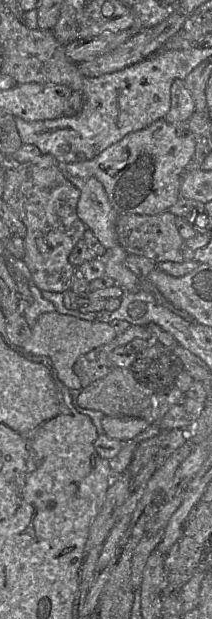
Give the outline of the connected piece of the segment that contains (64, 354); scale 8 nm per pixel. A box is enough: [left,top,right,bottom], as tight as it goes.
[22,311,116,390]

